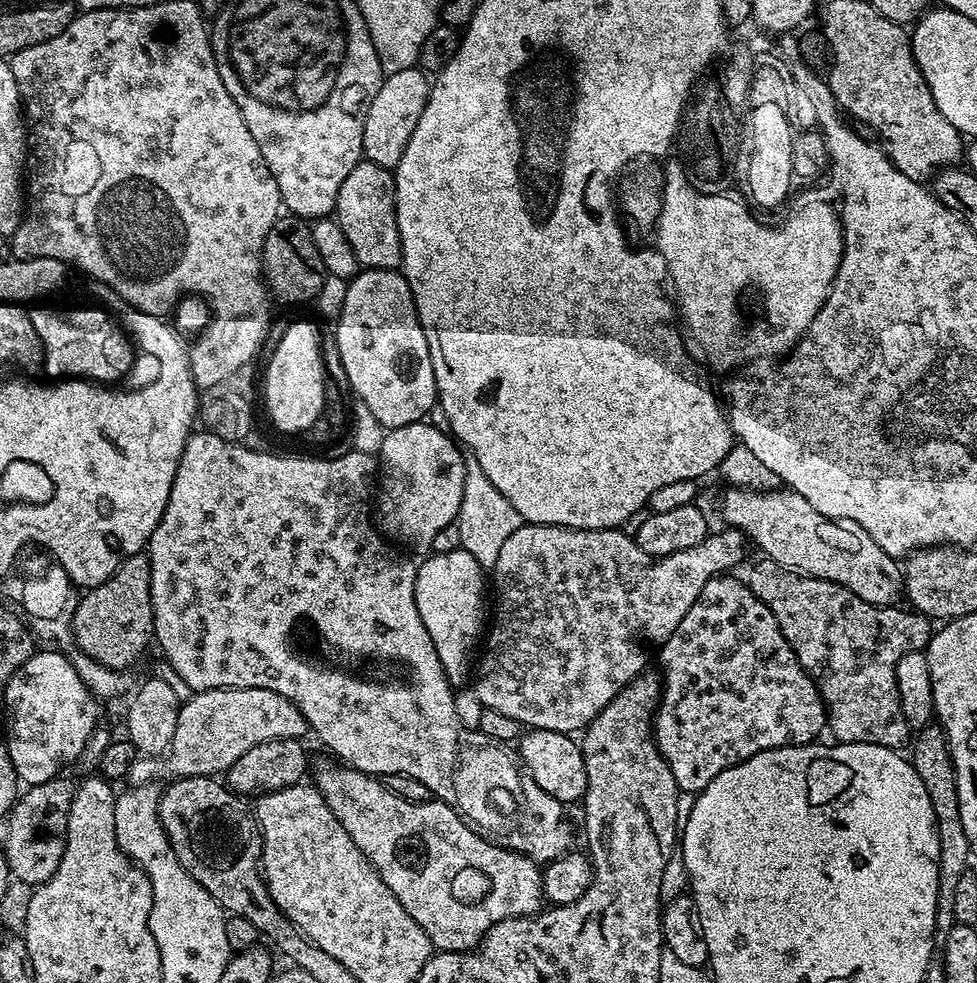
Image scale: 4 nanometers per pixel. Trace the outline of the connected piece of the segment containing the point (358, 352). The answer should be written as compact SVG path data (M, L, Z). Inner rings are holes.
M387 268L361 270L347 281L345 302L336 325L336 352L344 367L344 376L356 391L355 399L370 406L370 414L382 422L386 430L421 423L437 404L434 366L430 362L430 346L416 313L416 303L403 271Z

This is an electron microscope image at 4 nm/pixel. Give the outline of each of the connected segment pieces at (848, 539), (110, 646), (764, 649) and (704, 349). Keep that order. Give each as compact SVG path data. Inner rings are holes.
M731 486L723 490L724 497L720 500L723 523L727 527L740 529L755 547L757 544L764 551L761 553L767 559L774 561L778 566L790 572L799 572L801 576L813 576L819 580L829 580L838 586L846 586L846 590L858 594L858 598L871 604L888 606L899 601L896 600L899 596L901 599L904 574L897 557L886 554L886 550L882 550L882 546L878 546L878 542L874 542L874 538L870 538L870 534L866 534L866 530L862 530L858 522L826 518L818 514L818 510L814 510L814 506L810 506L810 502L802 498L802 494L791 490L747 492L745 488Z
M144 552L126 558L106 582L87 589L72 611L72 640L79 651L107 668L128 670L154 640L150 562Z
M721 574L708 579L706 586L702 586L702 594L698 594L698 598L692 603L690 610L686 610L686 618L682 618L682 622L678 622L674 634L670 634L670 638L664 643L663 648L659 649L658 660L659 656L658 668L662 673L662 691L654 717L656 749L659 750L660 757L670 766L670 774L674 774L674 782L680 787L681 792L699 794L714 778L718 778L718 774L722 774L722 770L726 770L762 750L789 748L792 744L813 743L819 737L816 735L820 731L822 733L825 731L824 699L821 698L820 691L816 689L815 682L808 677L806 670L798 662L790 642L786 642L786 638L778 626L778 618L774 618L771 610L749 590L747 583L741 577L740 580L736 577L736 574Z
M675 168L670 169L663 179L660 216L654 221L654 248L668 263L668 279L674 293L674 304L678 309L679 319L684 319L682 328L690 341L695 359L705 365L708 363L716 372L732 374L743 369L740 367L751 360L764 360L767 356L787 356L806 334L818 310L822 310L832 283L836 281L843 253L840 250L840 234L835 216L832 216L828 208L807 207L788 223L786 229L769 231L767 228L757 227L749 219L747 212L737 207L732 200L693 195L692 189L687 188L681 175L675 174ZM747 288L757 288L764 299L764 320L754 321L749 328L740 317L740 295Z

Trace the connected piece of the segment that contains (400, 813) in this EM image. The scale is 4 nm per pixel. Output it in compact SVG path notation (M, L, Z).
M328 760L322 761L317 768L315 765L316 791L322 794L334 818L342 822L342 830L350 834L354 846L358 846L358 850L366 854L368 861L380 873L382 882L386 882L390 894L398 898L402 910L406 910L406 914L410 914L410 918L414 918L414 922L422 926L433 949L441 952L471 952L483 940L490 926L511 916L532 916L541 911L545 898L542 868L537 861L509 848L491 844L441 800L427 798L428 800L420 800L415 804L414 801L391 792L384 785L387 783L383 779Z

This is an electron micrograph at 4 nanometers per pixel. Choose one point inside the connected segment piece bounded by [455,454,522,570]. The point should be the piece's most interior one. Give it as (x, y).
(485, 519)

